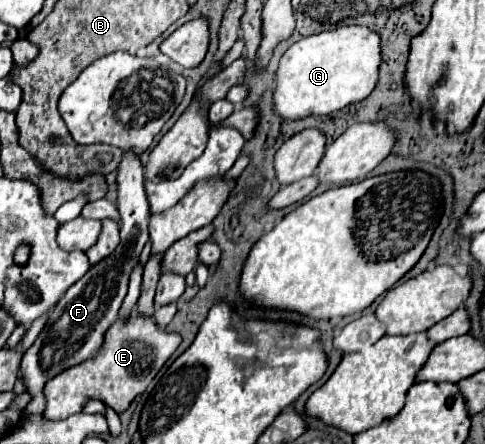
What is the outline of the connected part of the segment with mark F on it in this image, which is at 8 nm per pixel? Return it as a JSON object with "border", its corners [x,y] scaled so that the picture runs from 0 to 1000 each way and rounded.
{"border":[[[254,347],[254,365],[245,369],[241,414],[245,414],[241,468],[249,482],[249,550],[229,577],[196,595],[163,635],[155,635],[155,644],[146,644],[138,662],[130,662],[130,671],[118,680],[113,698],[105,703],[93,743],[80,752],[72,775],[47,802],[39,851],[56,865],[56,883],[68,887],[68,901],[52,919],[52,932],[89,932],[95,912],[89,876],[97,856],[155,820],[192,806],[212,775],[216,743],[245,712],[245,694],[262,662],[270,604],[282,595],[287,572],[299,545],[307,541],[307,523],[303,523],[307,455],[299,441],[295,378],[287,356],[278,356],[274,347]]]}

